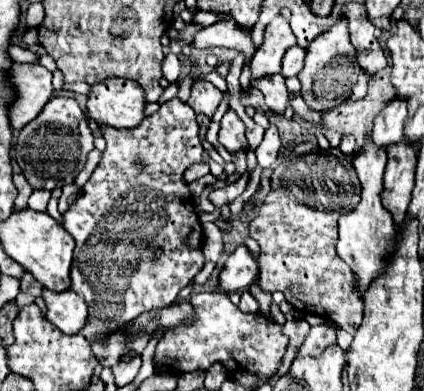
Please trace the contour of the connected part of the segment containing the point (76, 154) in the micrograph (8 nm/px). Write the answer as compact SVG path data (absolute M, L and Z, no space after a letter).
M54 97L44 111L30 121L18 135L16 161L34 189L54 189L72 183L82 171L88 151L94 149L92 131L86 127L86 115L72 97Z

